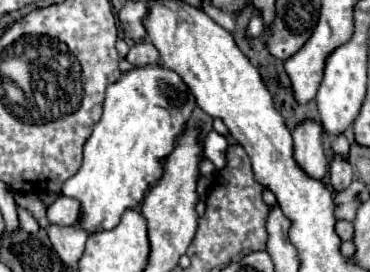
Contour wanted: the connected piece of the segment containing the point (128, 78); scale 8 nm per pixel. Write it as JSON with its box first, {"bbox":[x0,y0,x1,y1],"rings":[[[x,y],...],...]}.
{"bbox":[62,65,196,233],"rings":[[[162,65],[134,67],[122,73],[122,77],[116,83],[110,83],[106,87],[104,113],[84,145],[84,163],[80,171],[62,185],[62,195],[78,199],[82,203],[82,217],[78,227],[82,227],[88,233],[112,229],[120,223],[120,215],[128,207],[134,209],[142,203],[148,185],[156,183],[162,175],[162,165],[158,161],[172,151],[176,137],[182,133],[194,107],[196,101],[194,95],[188,93],[188,85],[180,79],[178,73],[164,69]]]}

